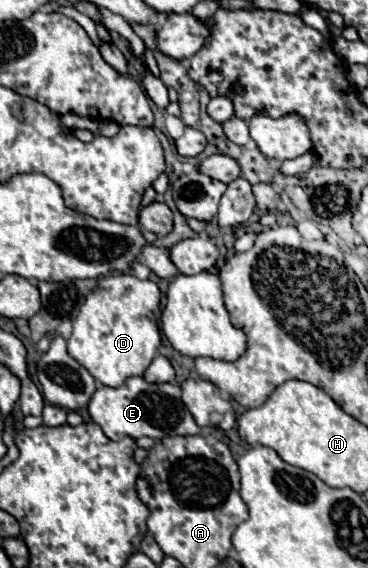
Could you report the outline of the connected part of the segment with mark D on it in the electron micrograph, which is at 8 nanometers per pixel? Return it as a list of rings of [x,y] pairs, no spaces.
[[[129,274],[101,278],[97,288],[85,297],[73,320],[73,332],[67,340],[69,354],[83,368],[87,368],[89,374],[103,386],[121,386],[127,378],[141,376],[145,368],[151,364],[151,360],[157,356],[157,350],[161,346],[161,334],[159,334],[159,326],[155,318],[159,302],[161,302],[161,292],[157,284],[153,284],[151,280],[139,280]]]

